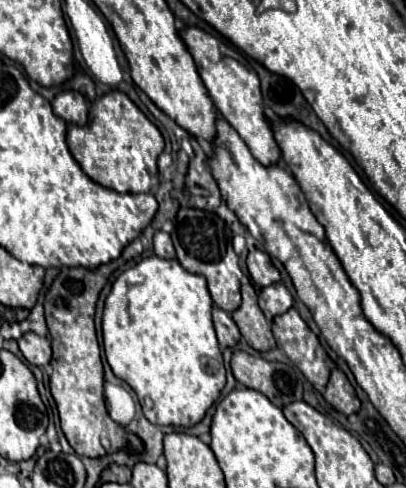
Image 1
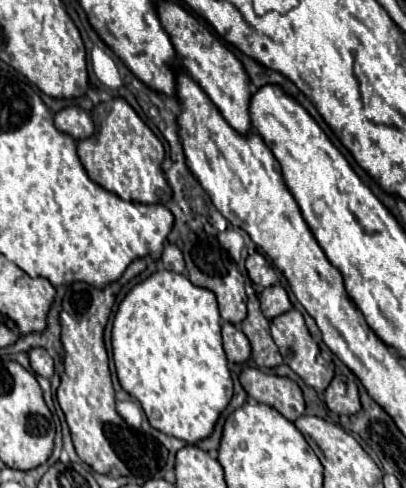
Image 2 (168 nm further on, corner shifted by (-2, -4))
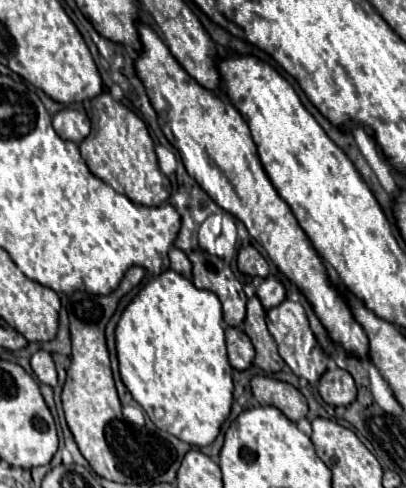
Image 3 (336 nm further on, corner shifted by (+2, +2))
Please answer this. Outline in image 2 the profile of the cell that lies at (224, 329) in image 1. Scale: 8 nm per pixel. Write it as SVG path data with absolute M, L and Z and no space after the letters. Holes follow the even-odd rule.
M222 323L222 339L224 339L224 351L228 355L228 361L238 365L246 363L252 349L242 329L232 323Z

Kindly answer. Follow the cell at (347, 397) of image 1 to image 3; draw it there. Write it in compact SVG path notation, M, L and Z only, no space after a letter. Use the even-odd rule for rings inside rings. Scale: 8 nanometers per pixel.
M332 369L326 371L320 377L320 385L318 385L318 393L320 397L328 403L328 405L350 405L356 401L356 385L354 379L348 371L342 369Z

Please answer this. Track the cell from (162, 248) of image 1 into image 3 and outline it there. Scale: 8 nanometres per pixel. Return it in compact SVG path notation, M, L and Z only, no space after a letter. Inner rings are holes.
M172 247L170 253L168 253L168 257L170 257L170 269L174 269L174 271L180 273L180 275L184 275L186 279L192 277L192 273L190 273L192 265L190 265L190 261L188 261L188 257L186 257L184 251Z

